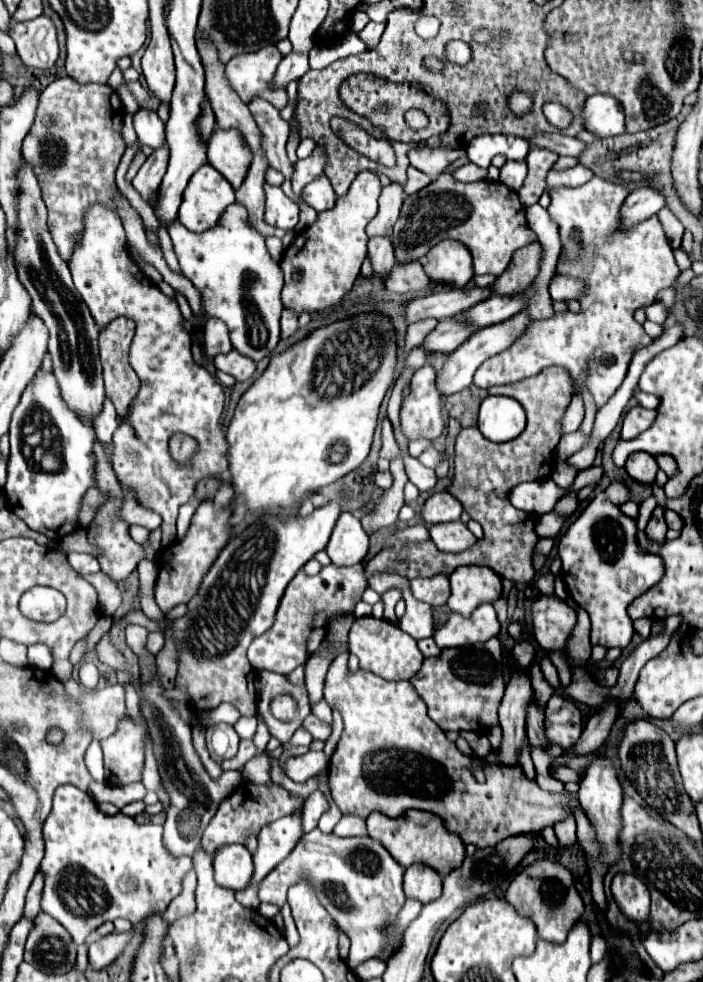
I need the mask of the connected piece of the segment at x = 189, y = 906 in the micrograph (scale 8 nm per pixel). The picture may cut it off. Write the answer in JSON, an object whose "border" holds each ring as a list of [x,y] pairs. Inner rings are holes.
{"border":[[[190,871],[184,879],[184,891],[170,901],[168,909],[162,913],[165,921],[173,923],[178,917],[186,917],[190,913],[194,913],[196,903],[194,903],[194,889],[196,889],[196,873]]]}

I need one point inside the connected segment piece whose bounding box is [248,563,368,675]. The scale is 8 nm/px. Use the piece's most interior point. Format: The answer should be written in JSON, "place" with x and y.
{"place":[300,625]}

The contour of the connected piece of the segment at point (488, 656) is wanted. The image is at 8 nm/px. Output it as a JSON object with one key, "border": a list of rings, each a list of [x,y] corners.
{"border":[[[490,639],[486,643],[478,643],[472,647],[456,647],[444,649],[438,657],[428,657],[422,663],[422,669],[410,679],[418,695],[428,707],[430,719],[442,731],[478,731],[484,733],[490,727],[498,725],[498,705],[504,697],[504,677],[502,677],[502,645],[500,639]]]}

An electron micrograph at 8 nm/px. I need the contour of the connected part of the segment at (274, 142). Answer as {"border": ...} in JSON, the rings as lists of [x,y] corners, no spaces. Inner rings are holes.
{"border":[[[258,97],[250,103],[250,111],[256,119],[259,130],[262,131],[264,151],[266,151],[270,165],[274,169],[278,169],[290,181],[290,177],[294,173],[294,165],[290,163],[290,159],[286,155],[286,141],[290,135],[290,123],[282,121],[278,109],[274,109],[268,101],[258,99]]]}

